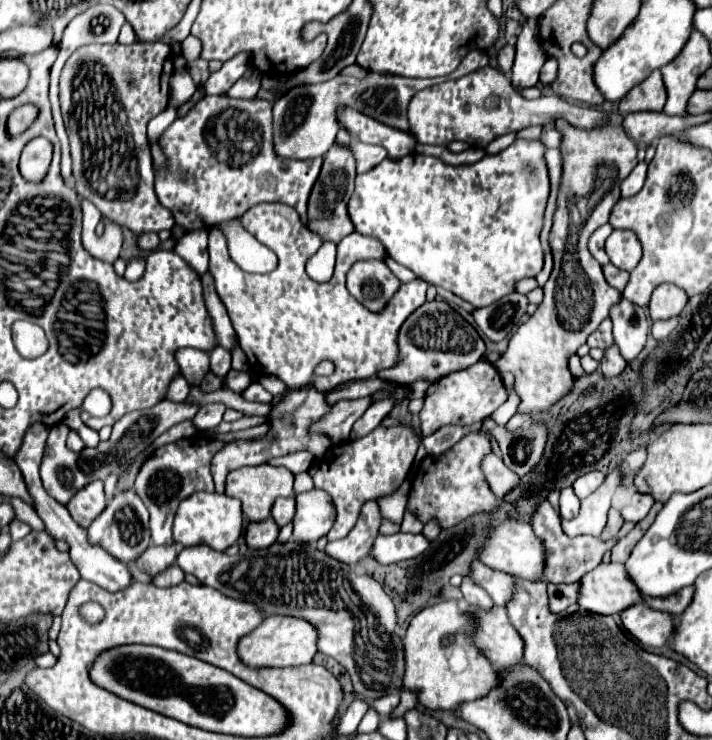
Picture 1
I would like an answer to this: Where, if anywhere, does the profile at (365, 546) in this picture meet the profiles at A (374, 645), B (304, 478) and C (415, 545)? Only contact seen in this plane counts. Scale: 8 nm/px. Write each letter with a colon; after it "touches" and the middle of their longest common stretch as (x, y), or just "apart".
A: touches (338, 561)
B: apart
C: touches (374, 544)

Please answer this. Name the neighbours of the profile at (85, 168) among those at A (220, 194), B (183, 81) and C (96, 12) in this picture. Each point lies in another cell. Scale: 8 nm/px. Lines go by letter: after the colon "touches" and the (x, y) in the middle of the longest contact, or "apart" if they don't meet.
A: touches (156, 196)
B: touches (168, 86)
C: touches (85, 45)

